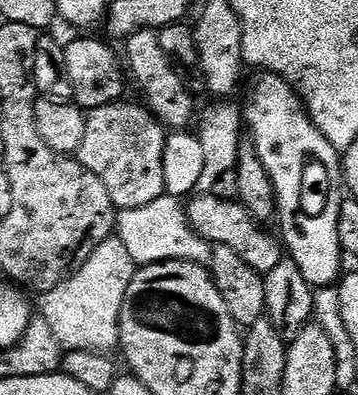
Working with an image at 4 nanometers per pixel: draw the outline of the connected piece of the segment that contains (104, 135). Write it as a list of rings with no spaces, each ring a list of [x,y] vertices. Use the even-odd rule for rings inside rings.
[[[119,101],[95,107],[87,114],[84,141],[80,141],[77,160],[108,189],[115,208],[140,209],[167,194],[164,183],[164,149],[168,131],[145,106]]]

